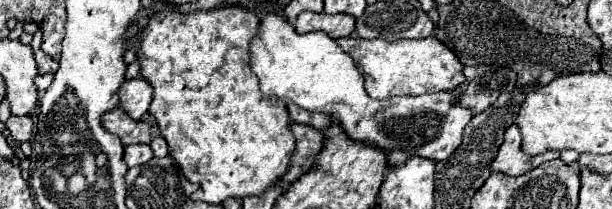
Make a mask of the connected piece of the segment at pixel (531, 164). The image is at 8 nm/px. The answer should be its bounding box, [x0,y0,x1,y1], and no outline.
[492,124,560,176]

